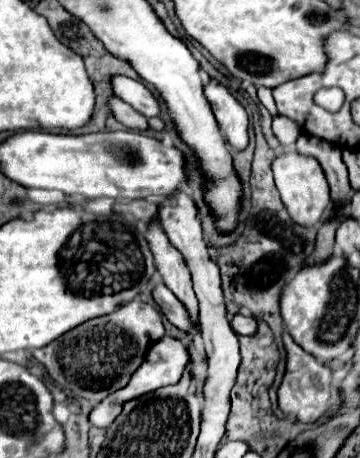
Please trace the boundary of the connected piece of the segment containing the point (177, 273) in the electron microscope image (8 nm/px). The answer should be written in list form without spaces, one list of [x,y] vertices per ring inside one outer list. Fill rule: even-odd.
[[[155,218],[147,224],[147,242],[151,244],[151,252],[155,256],[157,270],[165,280],[165,286],[187,306],[187,310],[191,312],[191,318],[195,318],[197,298],[191,286],[189,268],[181,252],[175,246],[171,246],[169,238],[165,236],[163,228],[159,228],[159,222]]]

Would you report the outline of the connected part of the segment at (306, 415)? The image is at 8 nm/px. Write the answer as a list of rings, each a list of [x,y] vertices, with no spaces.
[[[283,332],[283,342],[285,342],[285,348],[287,348],[287,372],[285,372],[285,378],[279,386],[279,394],[277,394],[279,396],[279,408],[285,414],[295,414],[299,422],[313,424],[327,410],[327,404],[329,404],[329,398],[331,398],[333,372],[327,366],[319,364],[299,344],[295,344],[293,338],[287,332]]]

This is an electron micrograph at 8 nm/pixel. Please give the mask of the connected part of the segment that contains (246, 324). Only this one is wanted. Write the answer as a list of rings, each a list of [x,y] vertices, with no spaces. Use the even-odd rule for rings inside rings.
[[[243,314],[231,316],[231,326],[241,336],[253,336],[257,332],[257,320],[249,314],[247,316],[243,316]]]

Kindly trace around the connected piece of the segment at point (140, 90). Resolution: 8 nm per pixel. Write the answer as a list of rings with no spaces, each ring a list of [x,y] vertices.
[[[113,74],[111,86],[113,86],[113,94],[123,98],[137,112],[141,112],[147,118],[159,118],[159,114],[161,114],[159,102],[145,84],[137,82],[129,76],[123,76],[123,74]]]

